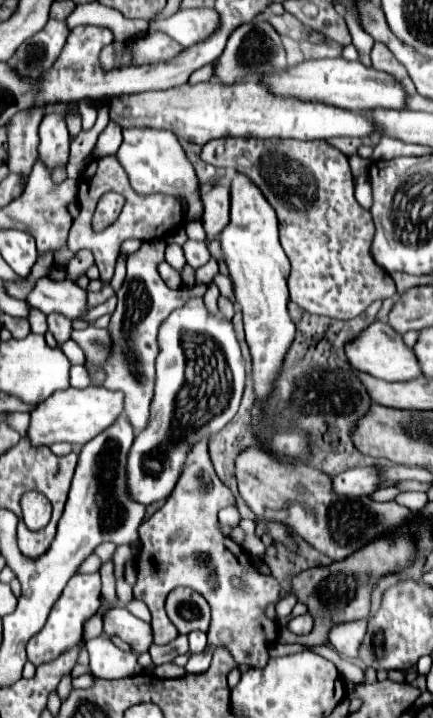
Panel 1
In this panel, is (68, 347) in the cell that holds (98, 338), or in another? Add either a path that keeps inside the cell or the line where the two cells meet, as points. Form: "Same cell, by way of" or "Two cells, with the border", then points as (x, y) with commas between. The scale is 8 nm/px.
Two cells, with the border (71, 338), (81, 347), (83, 354), (85, 354), (85, 364)

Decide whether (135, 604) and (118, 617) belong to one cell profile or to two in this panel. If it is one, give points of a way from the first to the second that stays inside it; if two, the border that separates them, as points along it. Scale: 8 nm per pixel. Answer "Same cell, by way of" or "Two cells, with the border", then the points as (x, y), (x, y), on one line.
Two cells, with the border (125, 606), (126, 609), (130, 610), (130, 613), (132, 613), (132, 615), (139, 617), (140, 619), (142, 619), (142, 621), (151, 622)

